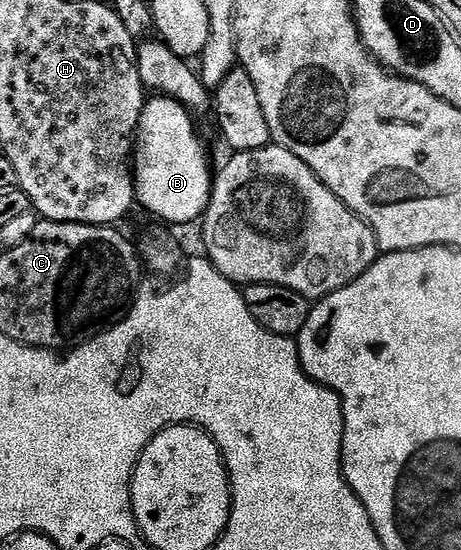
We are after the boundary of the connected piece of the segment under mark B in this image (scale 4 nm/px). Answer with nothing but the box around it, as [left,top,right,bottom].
[135,94,213,224]

